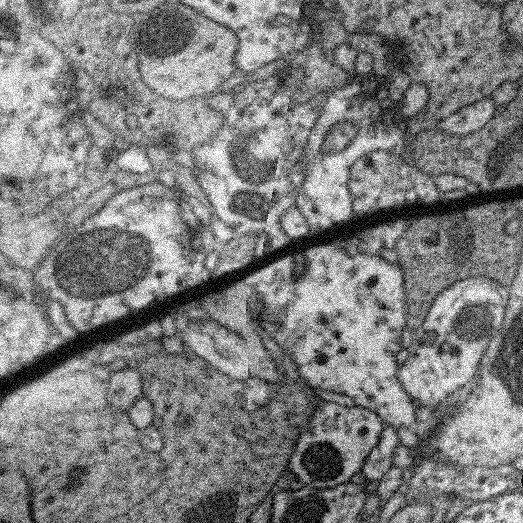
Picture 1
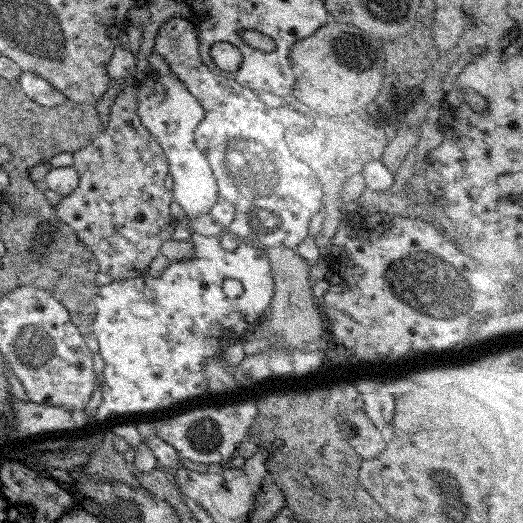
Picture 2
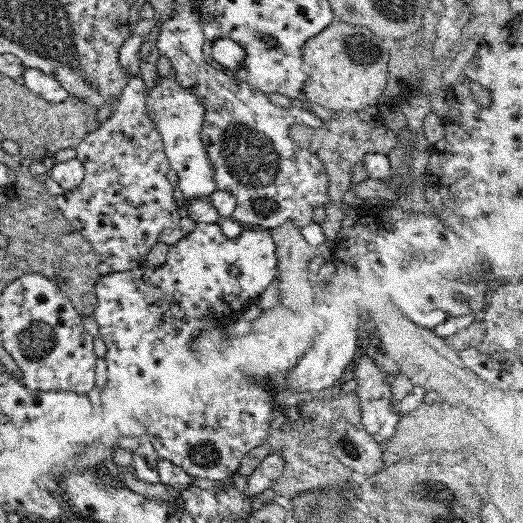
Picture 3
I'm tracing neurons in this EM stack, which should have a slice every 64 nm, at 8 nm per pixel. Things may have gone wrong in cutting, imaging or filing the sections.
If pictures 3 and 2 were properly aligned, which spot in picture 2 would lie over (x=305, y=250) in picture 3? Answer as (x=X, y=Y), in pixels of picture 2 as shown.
(x=304, y=267)

